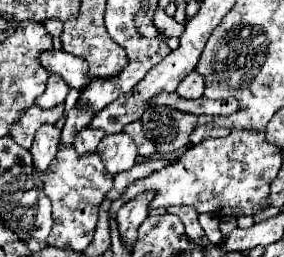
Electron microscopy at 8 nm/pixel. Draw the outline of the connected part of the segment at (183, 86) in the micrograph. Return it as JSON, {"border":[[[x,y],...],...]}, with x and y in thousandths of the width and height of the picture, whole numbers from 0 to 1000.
{"border":[[[697,280],[662,288],[620,342],[620,366],[641,381],[704,381],[718,358],[718,311]]]}

